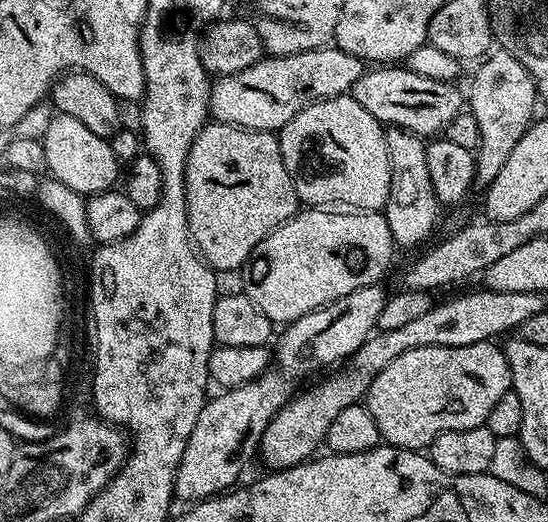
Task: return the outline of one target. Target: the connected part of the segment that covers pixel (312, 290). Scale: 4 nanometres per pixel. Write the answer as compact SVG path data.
M306 208L295 214L294 217L289 218L284 225L274 229L268 237L264 240L260 240L260 244L256 244L256 248L250 253L250 258L241 271L240 277L246 281L244 292L252 300L252 304L256 304L256 308L260 308L260 312L264 312L264 316L268 316L270 321L275 324L289 324L296 321L300 316L312 312L316 308L340 300L340 296L348 296L348 292L356 292L356 288L364 288L365 286L373 286L381 283L383 281L381 279L382 273L389 268L390 261L394 258L394 253L396 253L396 247L394 237L392 236L392 228L388 228L388 220L386 219L385 213L339 212L334 208Z

